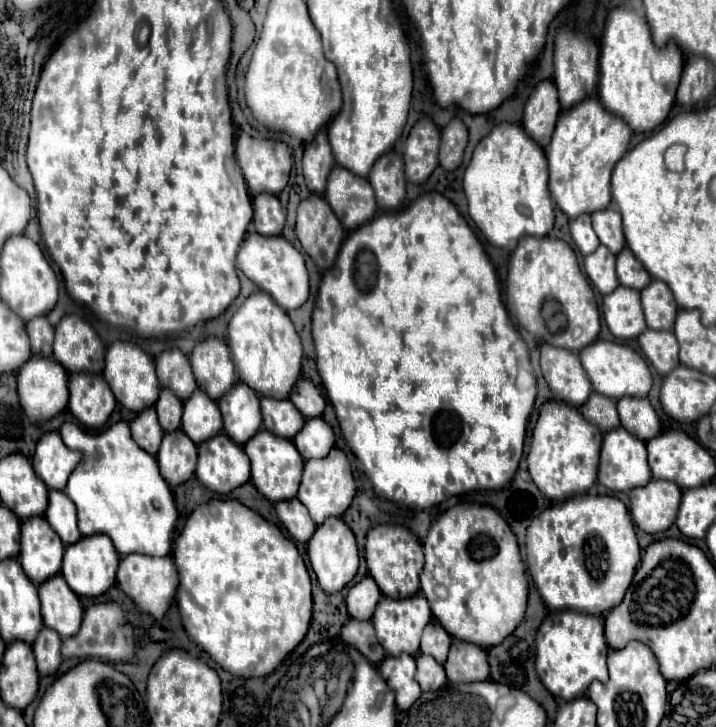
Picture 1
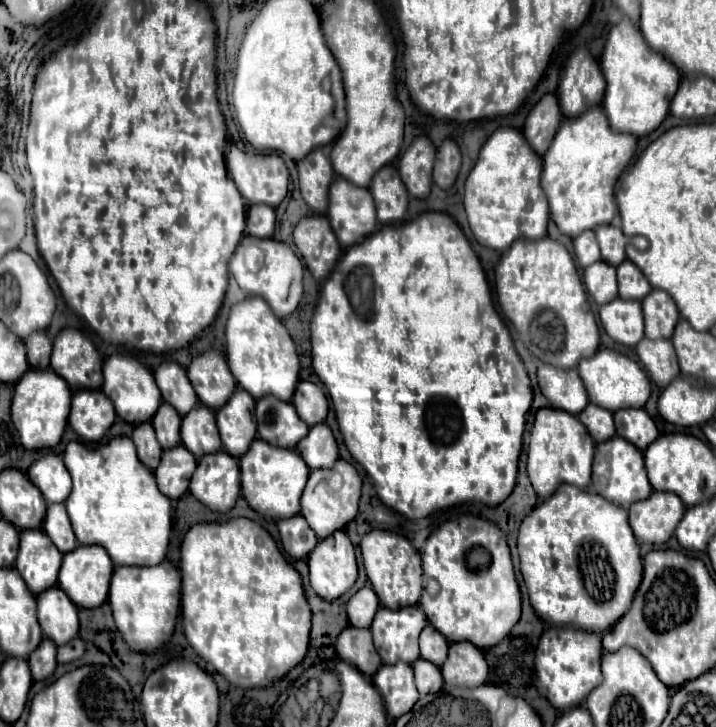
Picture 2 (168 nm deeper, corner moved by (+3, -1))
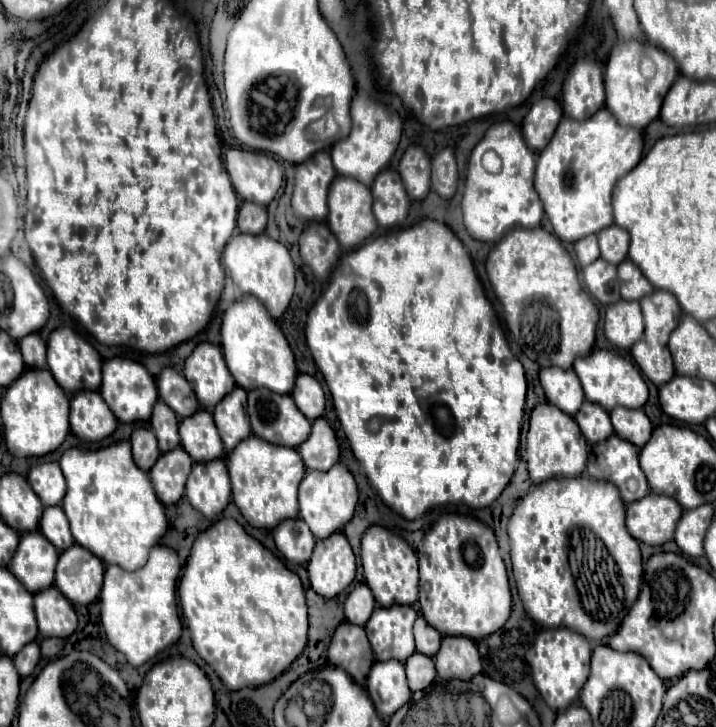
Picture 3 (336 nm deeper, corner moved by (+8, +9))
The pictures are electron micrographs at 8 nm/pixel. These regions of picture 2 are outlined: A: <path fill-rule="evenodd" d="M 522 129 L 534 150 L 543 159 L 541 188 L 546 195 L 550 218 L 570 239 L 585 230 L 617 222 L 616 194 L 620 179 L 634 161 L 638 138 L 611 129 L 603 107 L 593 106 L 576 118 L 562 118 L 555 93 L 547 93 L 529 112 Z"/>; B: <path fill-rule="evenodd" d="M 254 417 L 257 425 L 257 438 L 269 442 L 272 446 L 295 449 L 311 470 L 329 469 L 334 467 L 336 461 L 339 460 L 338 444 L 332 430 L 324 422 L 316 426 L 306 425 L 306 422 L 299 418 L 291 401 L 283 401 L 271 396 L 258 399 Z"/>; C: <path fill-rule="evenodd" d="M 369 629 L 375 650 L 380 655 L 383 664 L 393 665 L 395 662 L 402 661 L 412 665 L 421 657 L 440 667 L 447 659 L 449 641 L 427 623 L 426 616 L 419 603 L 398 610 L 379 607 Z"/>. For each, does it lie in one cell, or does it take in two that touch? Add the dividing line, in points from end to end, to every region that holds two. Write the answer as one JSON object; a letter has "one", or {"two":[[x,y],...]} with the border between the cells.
{"A":{"two":[[562,118],[560,126],[548,148],[540,156]]},"B":{"two":[[311,426],[304,437],[295,448]]},"C":{"two":[[427,623],[417,637],[420,656]]}}

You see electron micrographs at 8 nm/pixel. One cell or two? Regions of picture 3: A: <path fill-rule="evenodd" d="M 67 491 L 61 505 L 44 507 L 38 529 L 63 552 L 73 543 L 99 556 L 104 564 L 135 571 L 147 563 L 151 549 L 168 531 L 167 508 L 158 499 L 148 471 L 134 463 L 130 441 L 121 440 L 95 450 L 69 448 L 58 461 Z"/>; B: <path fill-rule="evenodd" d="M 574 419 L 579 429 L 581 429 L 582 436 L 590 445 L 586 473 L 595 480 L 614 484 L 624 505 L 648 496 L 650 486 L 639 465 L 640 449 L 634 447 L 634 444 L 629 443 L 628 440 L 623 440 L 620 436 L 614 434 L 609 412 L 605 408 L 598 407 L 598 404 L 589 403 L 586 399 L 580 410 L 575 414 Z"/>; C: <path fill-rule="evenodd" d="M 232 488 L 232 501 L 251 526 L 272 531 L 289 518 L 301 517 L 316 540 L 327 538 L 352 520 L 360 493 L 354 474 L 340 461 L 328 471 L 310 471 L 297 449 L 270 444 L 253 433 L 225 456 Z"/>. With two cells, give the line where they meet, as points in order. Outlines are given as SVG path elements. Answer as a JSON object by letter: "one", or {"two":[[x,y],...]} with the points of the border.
{"A":{"two":[[61,505],[68,520],[70,534],[75,542]]},"B":{"two":[[613,432],[600,442],[590,445]]},"C":{"two":[[306,469],[297,487],[298,516]]}}

